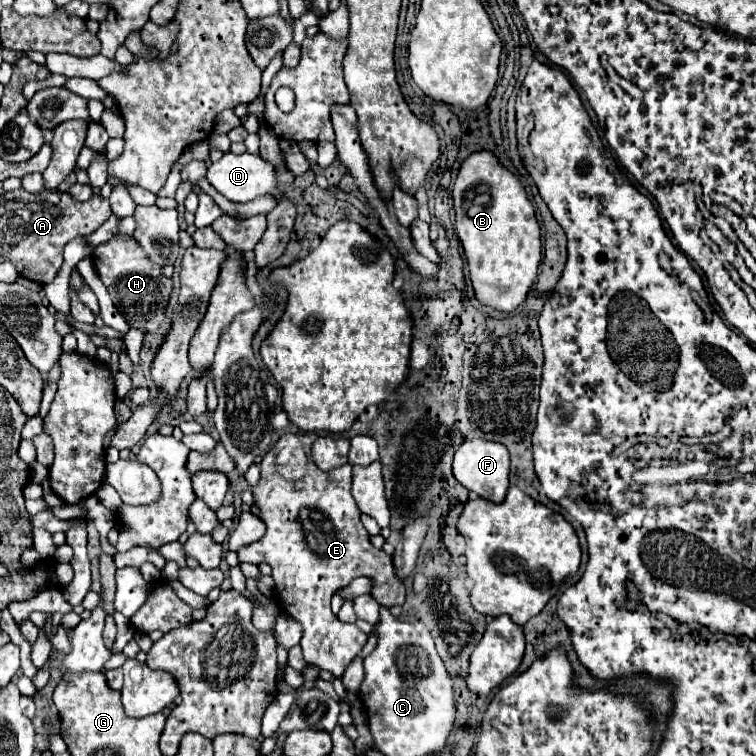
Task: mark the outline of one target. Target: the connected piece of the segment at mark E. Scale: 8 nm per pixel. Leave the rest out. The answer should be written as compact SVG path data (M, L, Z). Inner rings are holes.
M283 434L277 444L263 456L259 468L261 468L261 480L255 486L255 502L261 508L261 518L267 524L265 536L239 550L239 562L261 564L266 563L273 568L271 576L275 580L275 592L283 604L285 614L289 614L293 620L297 620L303 628L301 636L301 648L303 658L307 664L315 664L321 670L329 670L333 676L343 676L345 668L351 664L351 660L363 650L367 642L367 634L363 634L355 624L341 622L329 606L331 596L345 588L351 580L359 576L373 578L373 590L371 596L381 606L391 608L395 605L403 605L406 599L406 589L395 576L391 556L387 556L383 550L377 550L369 542L369 532L363 528L359 516L359 508L351 496L351 466L341 466L341 470L319 470L311 460L311 444L315 442L315 434Z

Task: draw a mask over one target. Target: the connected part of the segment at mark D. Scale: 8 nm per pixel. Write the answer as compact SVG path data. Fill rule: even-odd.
M249 152L237 156L237 154L223 154L221 160L213 162L207 170L207 180L211 182L211 186L221 192L227 200L231 202L249 202L261 196L273 196L273 198L281 198L283 192L277 184L277 176L275 176L275 166L271 166L269 162L261 160L259 156L253 156Z

